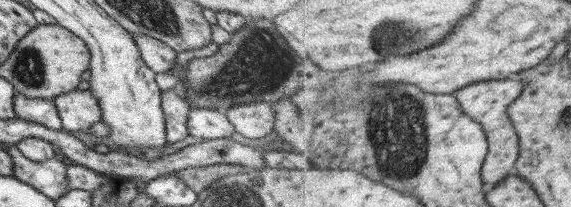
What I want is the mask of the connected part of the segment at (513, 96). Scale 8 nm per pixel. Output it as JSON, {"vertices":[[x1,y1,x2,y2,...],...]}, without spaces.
{"vertices":[[507,78,486,80,470,84,467,88,456,93,463,106,463,111,480,122,480,125,483,125,488,135,487,139,490,139,490,153,488,153,488,161,484,165,484,183,488,183,488,185,500,183,516,167,516,161,520,155,520,143,518,143,515,125,513,121,510,121,509,107,522,94,522,85,524,85,522,80,515,81]]}

